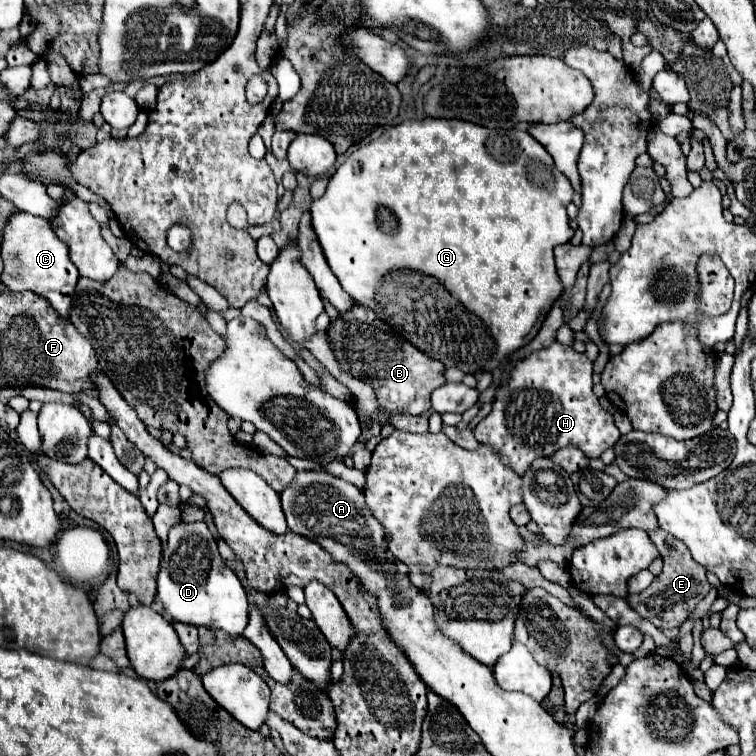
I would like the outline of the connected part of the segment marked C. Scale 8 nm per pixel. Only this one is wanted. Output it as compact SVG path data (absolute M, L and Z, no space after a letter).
M15 213L7 221L1 255L5 261L1 281L5 287L13 291L33 291L39 297L47 299L51 307L59 313L59 317L69 319L71 297L73 297L79 273L69 259L69 249L51 231L47 219L35 217L31 213Z

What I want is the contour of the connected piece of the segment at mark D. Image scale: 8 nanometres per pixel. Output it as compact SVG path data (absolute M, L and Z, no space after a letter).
M207 521L177 523L171 527L169 541L163 545L161 571L157 575L157 599L163 605L165 617L173 623L221 629L231 637L243 635L247 627L247 593L237 575L227 569L219 557L217 541L209 531Z

